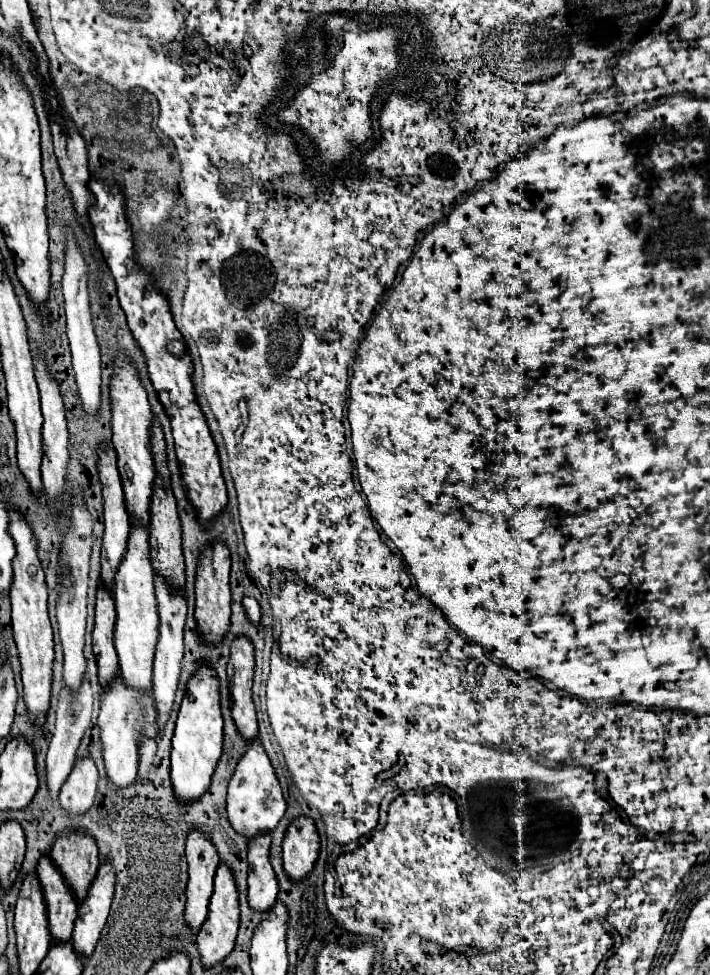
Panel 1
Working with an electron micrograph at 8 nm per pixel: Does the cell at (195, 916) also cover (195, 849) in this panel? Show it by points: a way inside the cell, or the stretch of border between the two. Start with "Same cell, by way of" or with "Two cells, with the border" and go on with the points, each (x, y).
Same cell, by way of (197, 904)

